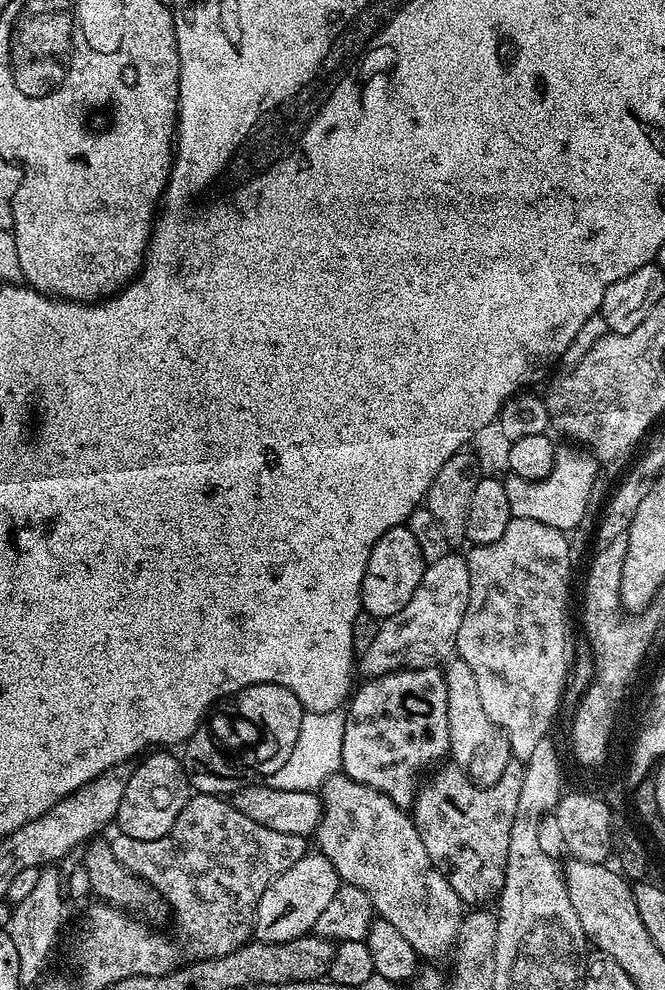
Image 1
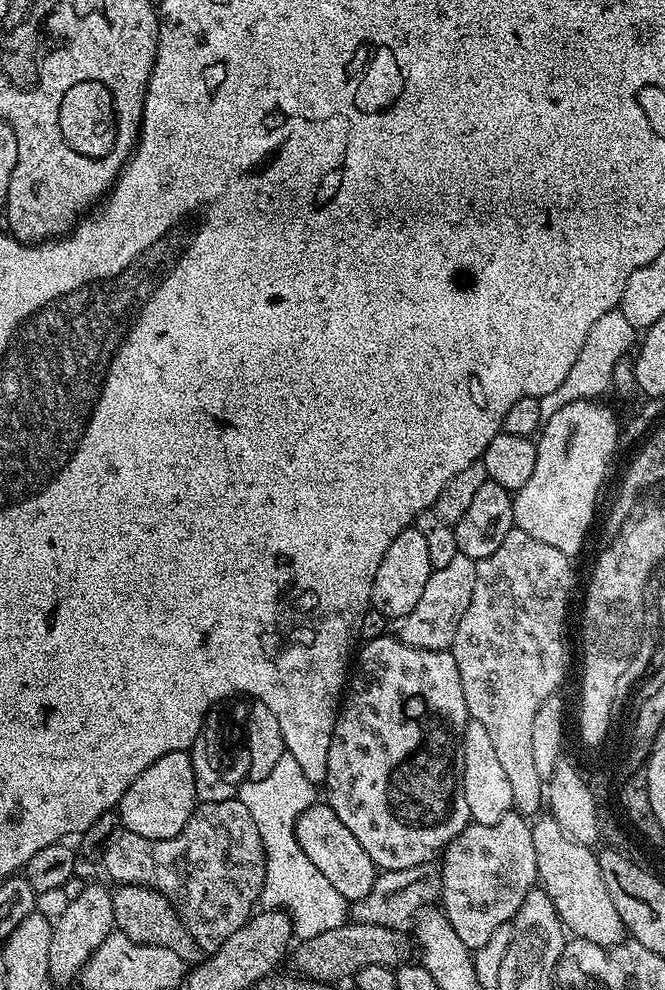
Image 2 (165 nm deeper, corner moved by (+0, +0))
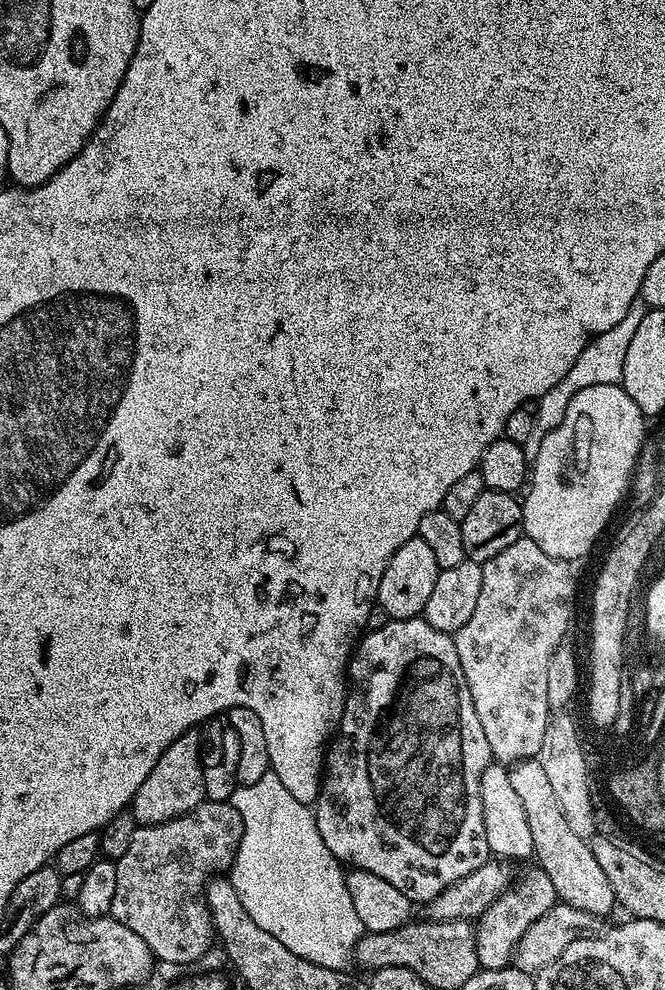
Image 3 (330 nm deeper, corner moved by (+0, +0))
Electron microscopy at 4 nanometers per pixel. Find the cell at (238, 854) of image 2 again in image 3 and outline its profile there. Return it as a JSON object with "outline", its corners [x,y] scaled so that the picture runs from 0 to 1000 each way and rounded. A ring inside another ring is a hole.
{"outline":[[[311,806],[301,809],[298,814],[292,814],[292,818],[286,818],[280,822],[274,822],[268,826],[253,828],[247,832],[218,832],[203,837],[206,840],[192,848],[192,854],[186,857],[180,869],[173,870],[177,879],[177,895],[171,895],[171,911],[168,912],[167,924],[177,931],[183,931],[183,935],[195,935],[195,939],[202,939],[202,943],[208,943],[208,947],[214,947],[214,952],[220,952],[220,956],[226,956],[230,967],[236,971],[248,970],[253,974],[289,974],[293,970],[301,970],[313,962],[319,949],[322,954],[322,938],[319,935],[319,924],[313,918],[313,910],[307,904],[313,895],[313,890],[320,888],[326,883],[337,883],[347,878],[355,860],[361,854],[361,847],[367,841],[364,834],[364,826],[358,822],[358,818],[352,818],[352,814],[341,808],[314,808]]]}

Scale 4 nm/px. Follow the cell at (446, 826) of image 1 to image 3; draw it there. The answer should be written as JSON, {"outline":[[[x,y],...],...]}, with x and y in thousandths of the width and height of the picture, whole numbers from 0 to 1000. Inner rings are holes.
{"outline":[[[800,875],[780,889],[782,886],[714,930],[719,972],[723,979],[731,981],[765,977],[771,973],[785,943],[791,943],[791,939],[797,939],[797,935],[803,935],[815,923],[821,923],[839,912],[833,891],[827,891],[827,887],[821,887],[809,875]]]}

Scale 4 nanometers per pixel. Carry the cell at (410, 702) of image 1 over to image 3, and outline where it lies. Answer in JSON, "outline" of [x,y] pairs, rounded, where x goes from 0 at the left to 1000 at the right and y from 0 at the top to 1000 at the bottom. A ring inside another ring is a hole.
{"outline":[[[632,622],[615,626],[585,625],[574,636],[549,637],[543,641],[525,668],[520,687],[526,694],[517,705],[517,719],[511,722],[510,732],[502,746],[487,765],[487,778],[481,790],[481,800],[475,804],[472,819],[478,842],[484,842],[484,851],[490,851],[490,859],[502,863],[502,867],[528,875],[543,877],[556,883],[568,883],[568,887],[580,887],[586,895],[598,895],[611,907],[623,911],[642,911],[659,907],[665,899],[678,893],[687,893],[701,883],[719,879],[719,875],[732,873],[737,860],[732,855],[731,834],[726,833],[725,778],[741,771],[737,749],[731,749],[731,741],[725,738],[725,729],[719,729],[719,717],[713,717],[713,709],[707,705],[707,693],[701,693],[701,685],[695,681],[695,669],[689,669],[689,657],[684,645],[665,636],[653,636],[647,628]]]}

